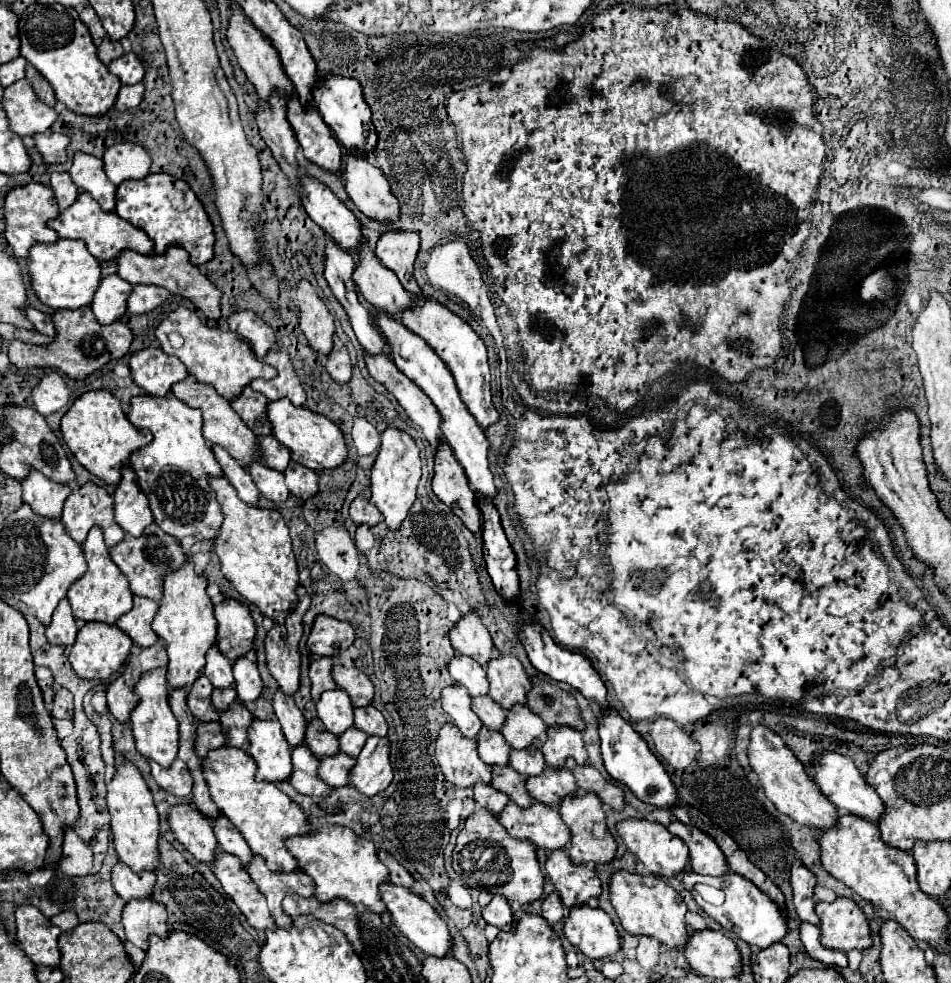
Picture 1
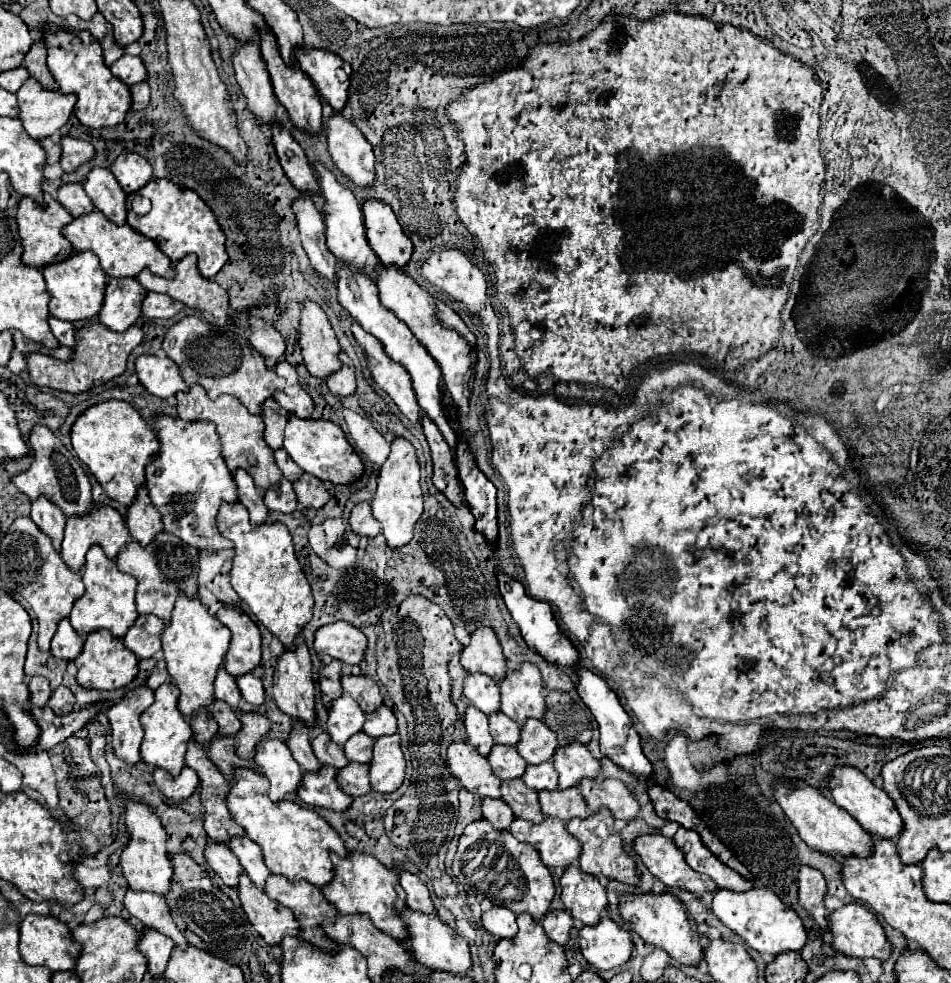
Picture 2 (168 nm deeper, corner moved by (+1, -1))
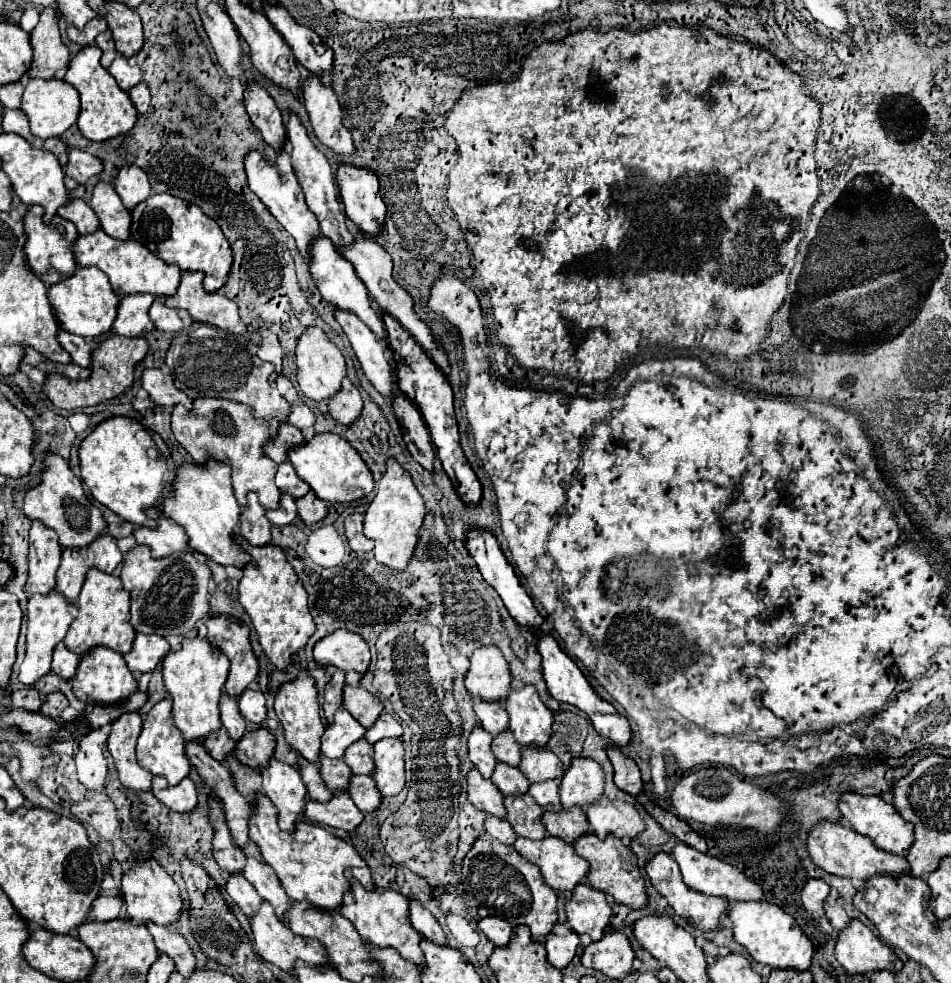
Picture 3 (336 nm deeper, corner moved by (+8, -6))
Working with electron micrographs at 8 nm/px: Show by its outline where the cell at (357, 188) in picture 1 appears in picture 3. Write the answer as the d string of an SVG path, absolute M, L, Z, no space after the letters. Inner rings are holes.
M308 73L300 81L300 87L316 137L332 151L350 155L354 151L354 141L348 129L342 125L342 111L334 89L326 87L322 77L314 73Z

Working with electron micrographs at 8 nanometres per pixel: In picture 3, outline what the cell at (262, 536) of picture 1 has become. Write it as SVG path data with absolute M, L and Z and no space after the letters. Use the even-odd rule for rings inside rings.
M238 537L236 541L256 561L256 565L244 567L244 577L238 585L238 593L240 593L238 599L252 619L252 625L258 633L258 641L266 657L272 661L272 665L278 671L286 671L286 667L292 665L292 655L298 653L308 643L312 633L316 631L316 625L308 609L306 589L298 581L292 565L286 561L280 547L276 545L252 547L242 537Z

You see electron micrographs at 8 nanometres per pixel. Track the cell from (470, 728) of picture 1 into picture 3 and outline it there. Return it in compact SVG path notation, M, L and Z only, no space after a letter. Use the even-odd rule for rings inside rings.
M476 727L470 737L468 737L468 757L474 763L474 767L482 773L484 779L490 779L496 767L496 757L490 751L490 743L492 737L488 737L488 733L484 733L484 729Z

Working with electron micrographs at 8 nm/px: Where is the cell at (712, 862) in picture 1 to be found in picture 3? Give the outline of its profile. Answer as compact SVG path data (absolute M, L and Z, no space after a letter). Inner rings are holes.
M678 843L674 847L674 859L676 863L680 865L680 871L682 871L682 877L684 877L684 883L694 889L694 891L700 891L704 895L718 895L718 897L726 897L730 903L738 903L738 901L760 901L764 899L764 891L758 883L754 883L752 879L748 879L742 871L738 871L734 865L722 861L722 859L716 859L716 857L710 857L706 853L700 853L684 843Z

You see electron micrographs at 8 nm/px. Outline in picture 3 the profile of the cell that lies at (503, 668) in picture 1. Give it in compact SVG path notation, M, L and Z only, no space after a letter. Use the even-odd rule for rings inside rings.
M526 685L508 695L506 711L510 717L510 731L522 747L546 747L552 735L554 715L540 701L534 685Z

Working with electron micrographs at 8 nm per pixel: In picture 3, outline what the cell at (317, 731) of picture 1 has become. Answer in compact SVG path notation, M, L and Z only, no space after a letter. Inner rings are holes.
M320 755L320 773L326 781L326 787L332 791L332 795L346 791L350 785L352 771L342 759L328 759Z

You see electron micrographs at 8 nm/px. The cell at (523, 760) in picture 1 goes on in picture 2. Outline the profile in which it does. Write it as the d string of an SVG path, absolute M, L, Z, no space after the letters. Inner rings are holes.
M543 762L543 764L529 764L527 772L521 776L521 780L535 790L555 790L557 788L557 772L553 768L551 762Z

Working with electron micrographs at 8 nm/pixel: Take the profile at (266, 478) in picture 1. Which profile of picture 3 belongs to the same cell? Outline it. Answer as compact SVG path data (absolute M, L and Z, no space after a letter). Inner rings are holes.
M282 495L280 507L278 507L276 511L266 511L266 517L268 517L270 523L274 523L274 525L290 525L290 523L298 517L296 499L290 497L290 495Z

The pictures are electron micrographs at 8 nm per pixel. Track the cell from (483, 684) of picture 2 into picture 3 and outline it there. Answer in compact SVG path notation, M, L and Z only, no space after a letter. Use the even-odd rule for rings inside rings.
M476 699L474 701L474 711L476 711L478 719L480 719L482 729L488 731L492 737L496 737L504 729L508 729L508 713L506 713L502 701L488 703L488 701Z

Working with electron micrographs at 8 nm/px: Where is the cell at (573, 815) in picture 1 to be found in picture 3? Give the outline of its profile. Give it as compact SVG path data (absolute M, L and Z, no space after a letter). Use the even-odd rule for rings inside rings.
M584 835L580 837L576 843L574 843L574 849L580 857L584 857L588 863L590 863L590 873L588 873L588 883L602 891L602 893L608 893L616 899L616 903L624 903L626 907L632 907L632 909L640 909L640 907L646 907L648 905L648 893L646 893L646 887L644 887L644 879L640 875L640 869L636 865L636 857L632 853L630 847L626 847L618 837L614 835L608 835L604 841L600 841L596 835ZM624 861L632 861L632 871L624 871L622 869L622 863Z

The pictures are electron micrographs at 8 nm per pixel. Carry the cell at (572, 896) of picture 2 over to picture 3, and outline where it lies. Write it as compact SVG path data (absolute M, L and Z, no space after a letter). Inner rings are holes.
M580 883L572 891L572 899L566 903L566 915L568 927L572 927L576 933L590 935L592 941L600 941L610 927L612 909L602 891Z

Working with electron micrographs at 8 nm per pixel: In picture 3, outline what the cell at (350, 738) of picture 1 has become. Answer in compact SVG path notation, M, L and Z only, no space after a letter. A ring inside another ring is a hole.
M358 739L346 749L344 761L356 775L372 775L372 769L376 767L372 761L372 745L366 739Z

